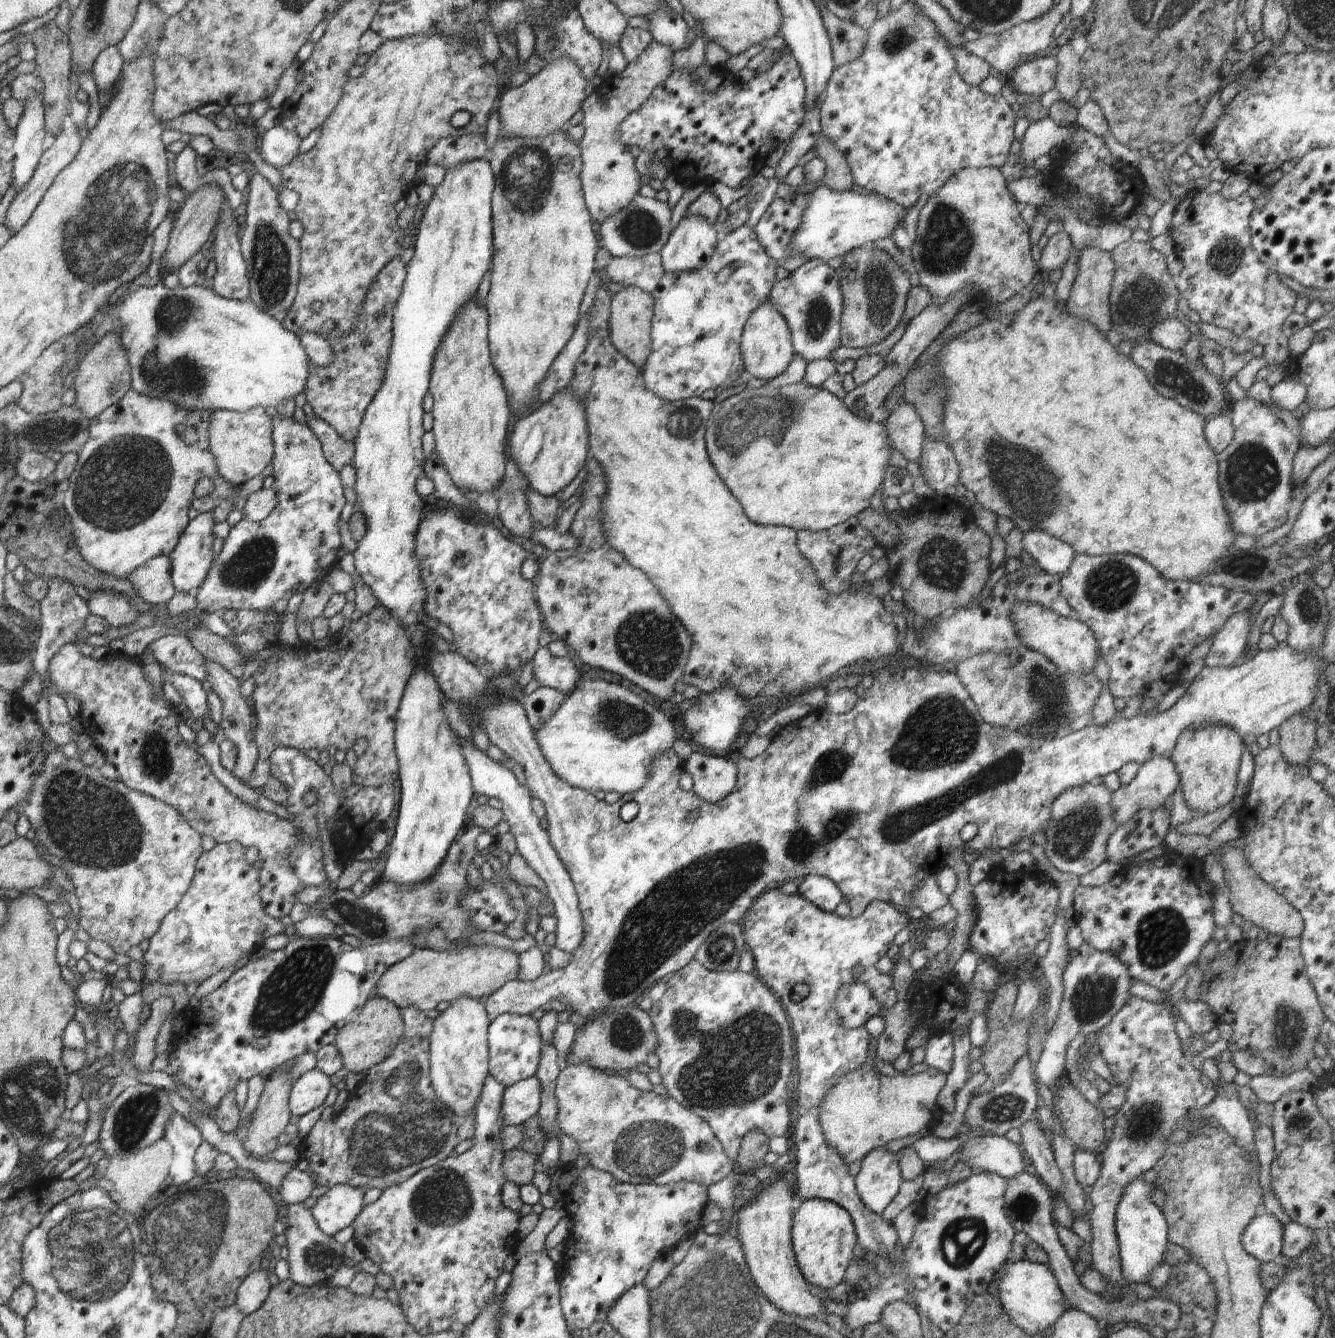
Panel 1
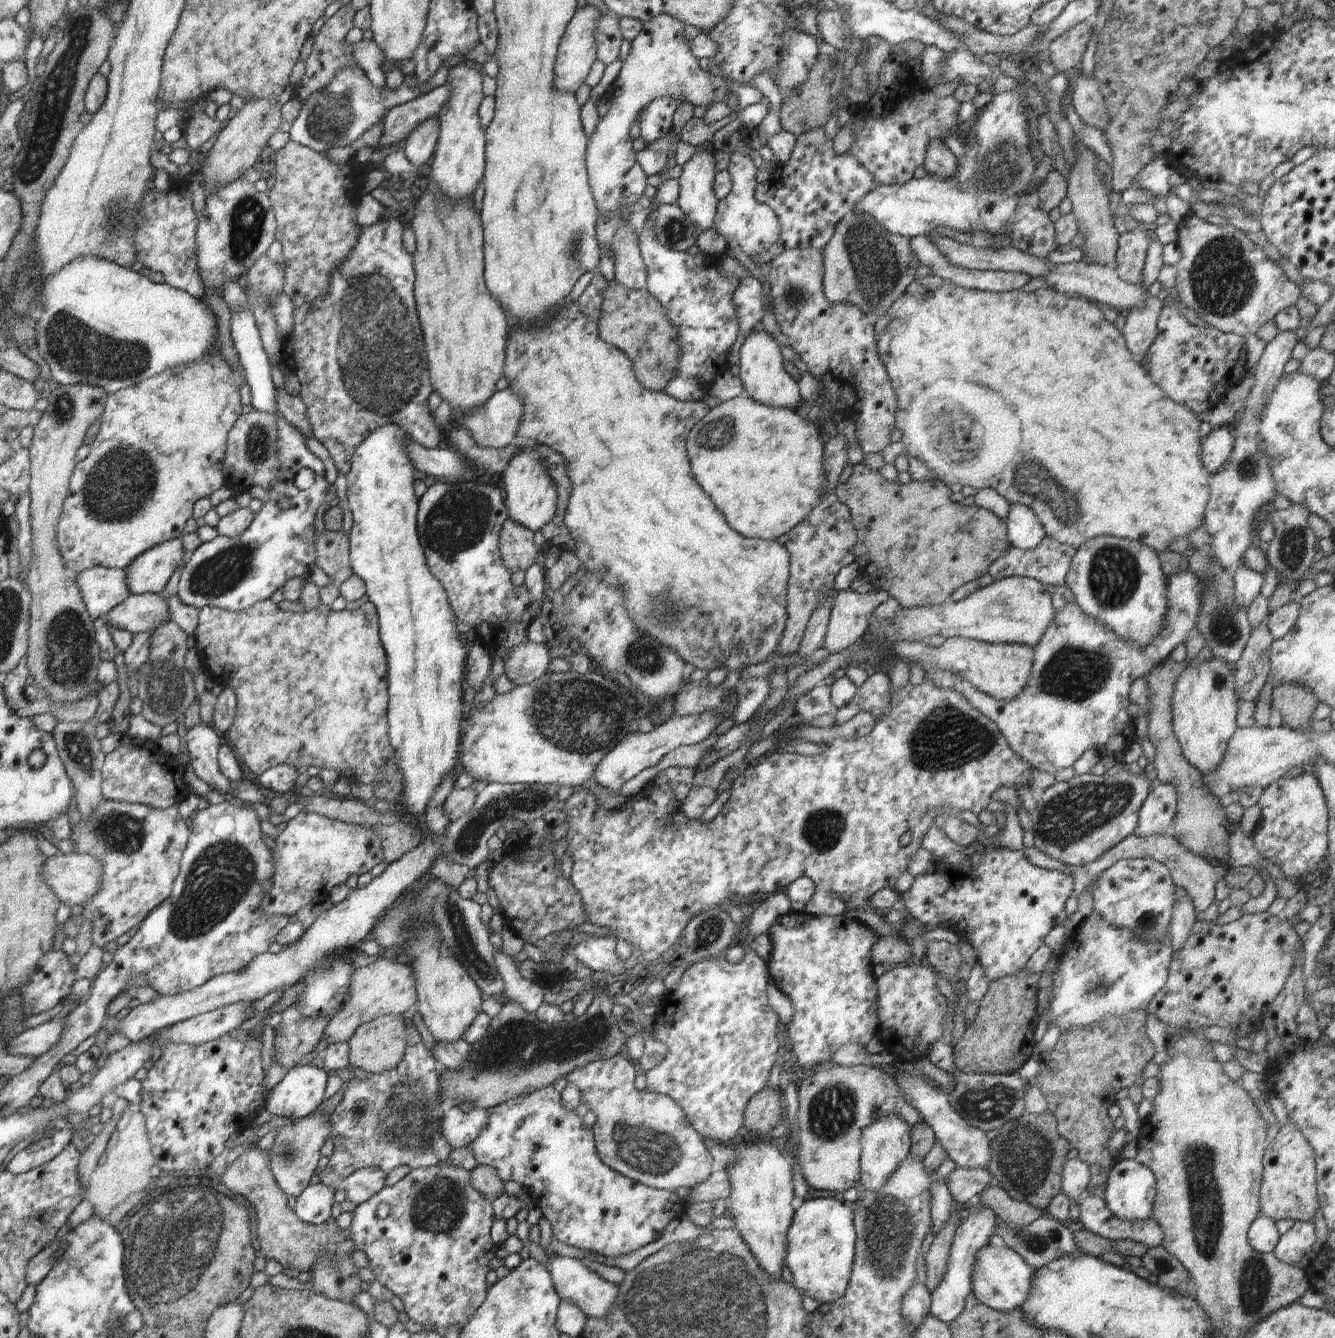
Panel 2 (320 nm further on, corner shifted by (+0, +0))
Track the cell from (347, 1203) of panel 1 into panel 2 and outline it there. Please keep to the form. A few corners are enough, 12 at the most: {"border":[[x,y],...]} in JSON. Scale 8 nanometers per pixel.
{"border":[[365,1167],[343,1181],[346,1200],[358,1205],[385,1186],[387,1176]]}

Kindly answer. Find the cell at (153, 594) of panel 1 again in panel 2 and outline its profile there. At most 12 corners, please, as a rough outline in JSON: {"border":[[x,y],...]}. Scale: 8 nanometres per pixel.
{"border":[[92,567],[75,575],[92,620],[132,596],[125,569]]}

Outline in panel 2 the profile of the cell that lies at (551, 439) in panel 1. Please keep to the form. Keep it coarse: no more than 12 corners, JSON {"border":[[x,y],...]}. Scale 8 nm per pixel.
{"border":[[536,450],[503,471],[508,517],[532,532],[552,520],[558,490]]}

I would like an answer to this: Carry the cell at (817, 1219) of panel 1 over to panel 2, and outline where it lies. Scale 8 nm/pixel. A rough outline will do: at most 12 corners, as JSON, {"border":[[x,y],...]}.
{"border":[[814,1194],[795,1211],[785,1266],[821,1304],[848,1287],[850,1204]]}

